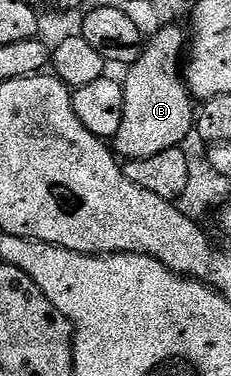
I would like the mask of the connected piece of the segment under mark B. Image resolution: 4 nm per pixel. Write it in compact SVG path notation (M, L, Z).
M167 25L155 34L143 46L141 59L126 70L127 77L122 78L123 94L125 95L125 115L121 115L121 131L113 139L113 149L120 158L150 159L152 155L161 155L161 151L178 149L187 136L192 136L197 116L197 105L185 80L185 50L189 45L189 37L179 25Z

